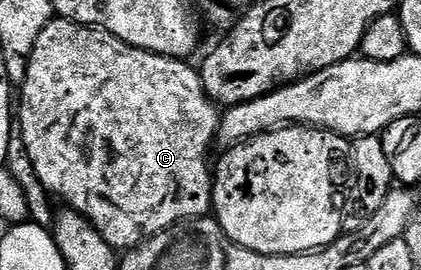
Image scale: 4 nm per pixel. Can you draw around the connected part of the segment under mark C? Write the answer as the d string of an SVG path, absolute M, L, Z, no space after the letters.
M53 19L38 35L38 43L27 54L28 70L22 86L24 92L24 106L18 109L18 137L24 140L24 149L32 160L32 169L40 180L40 185L48 193L56 197L65 197L67 204L76 212L88 219L88 222L100 232L110 243L110 247L117 251L135 249L137 245L148 241L154 235L166 231L172 225L179 225L182 221L192 221L196 217L209 216L212 209L212 182L214 169L208 165L208 152L216 145L216 133L220 129L221 110L215 101L211 101L204 90L199 72L188 66L189 62L174 57L163 57L150 51L142 51L138 47L130 47L122 43L114 35L104 29L93 29L86 25L79 25L73 21Z

